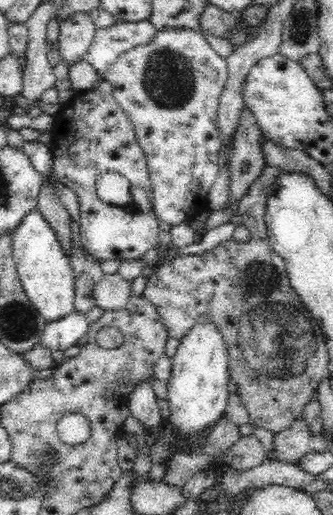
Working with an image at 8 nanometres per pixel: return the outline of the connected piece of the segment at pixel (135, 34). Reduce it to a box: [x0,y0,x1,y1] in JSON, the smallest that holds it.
[85,20,158,79]

